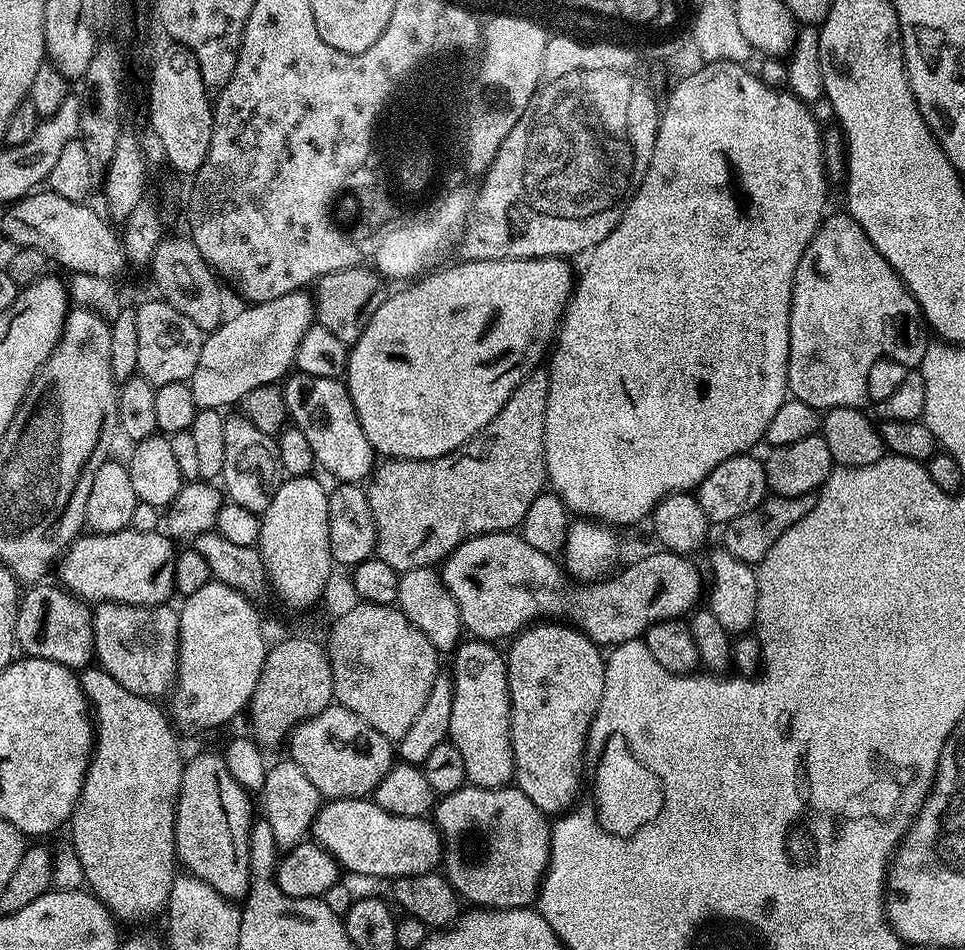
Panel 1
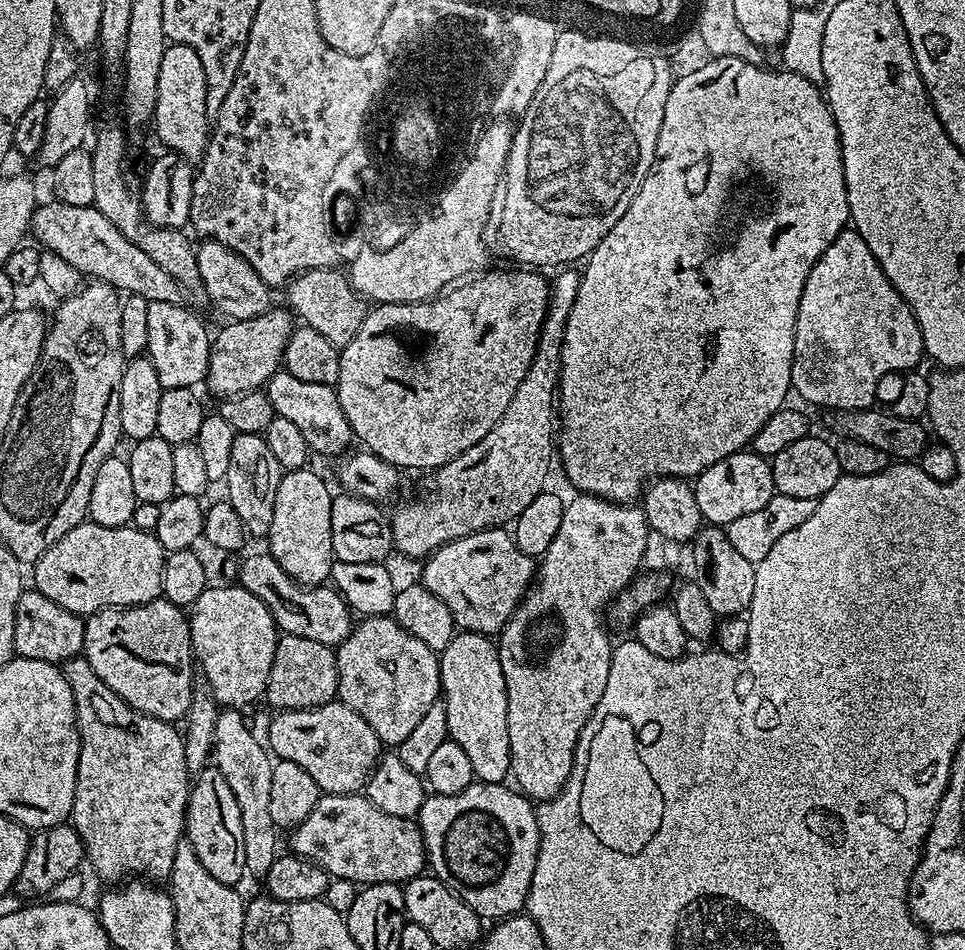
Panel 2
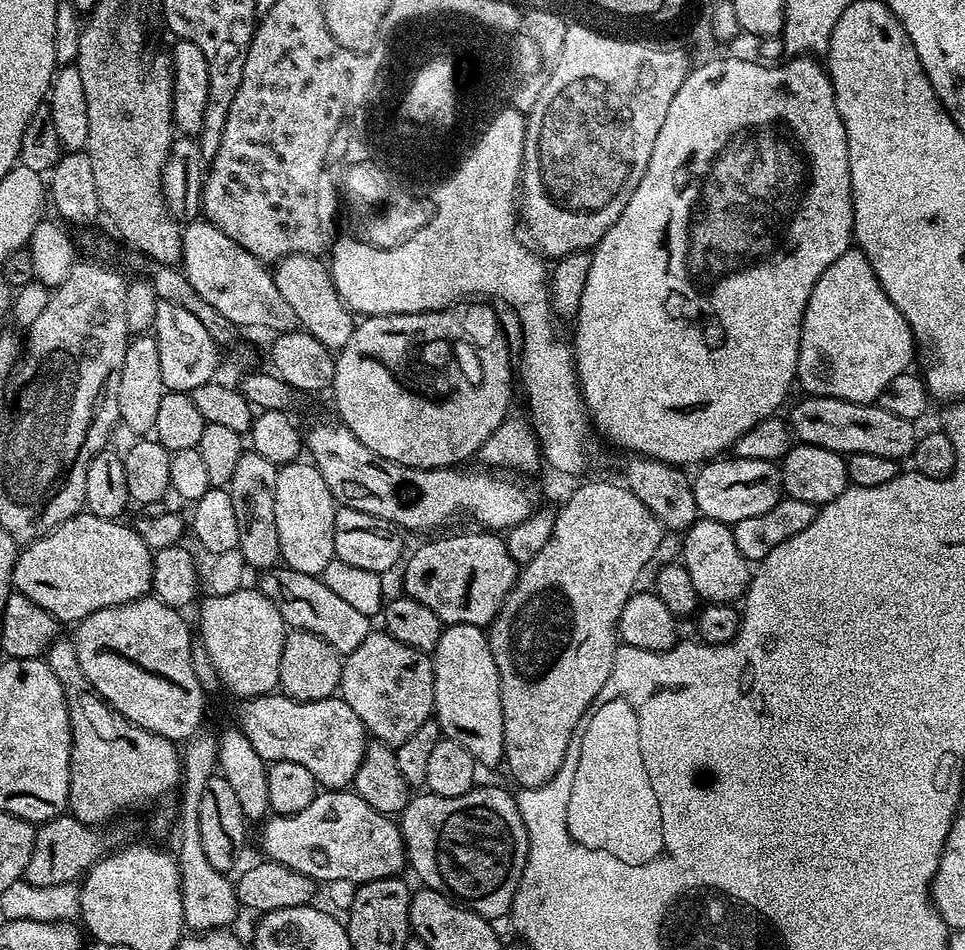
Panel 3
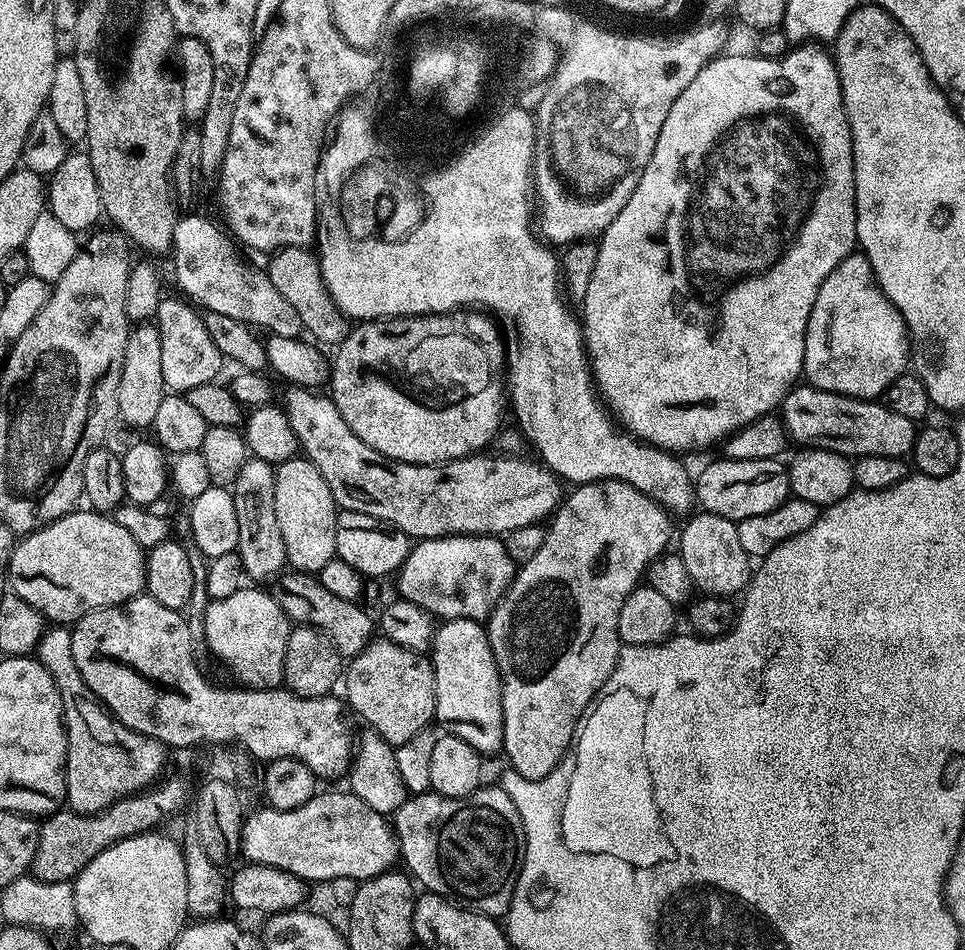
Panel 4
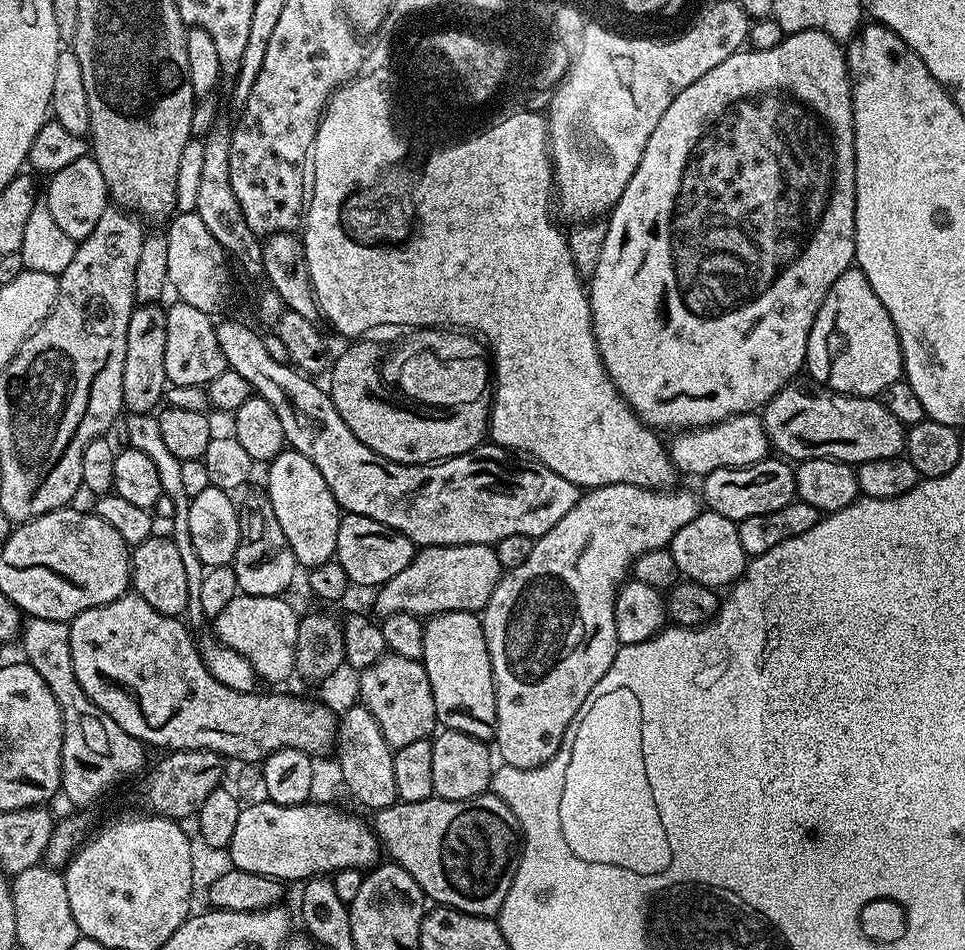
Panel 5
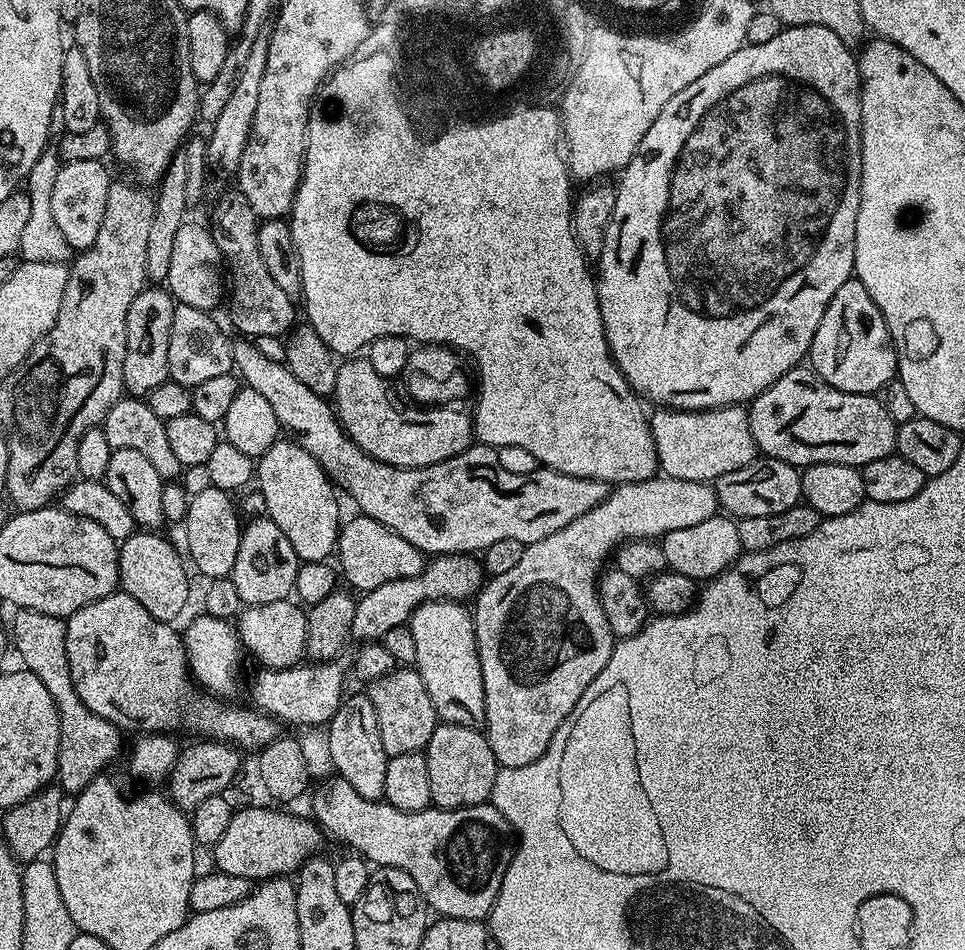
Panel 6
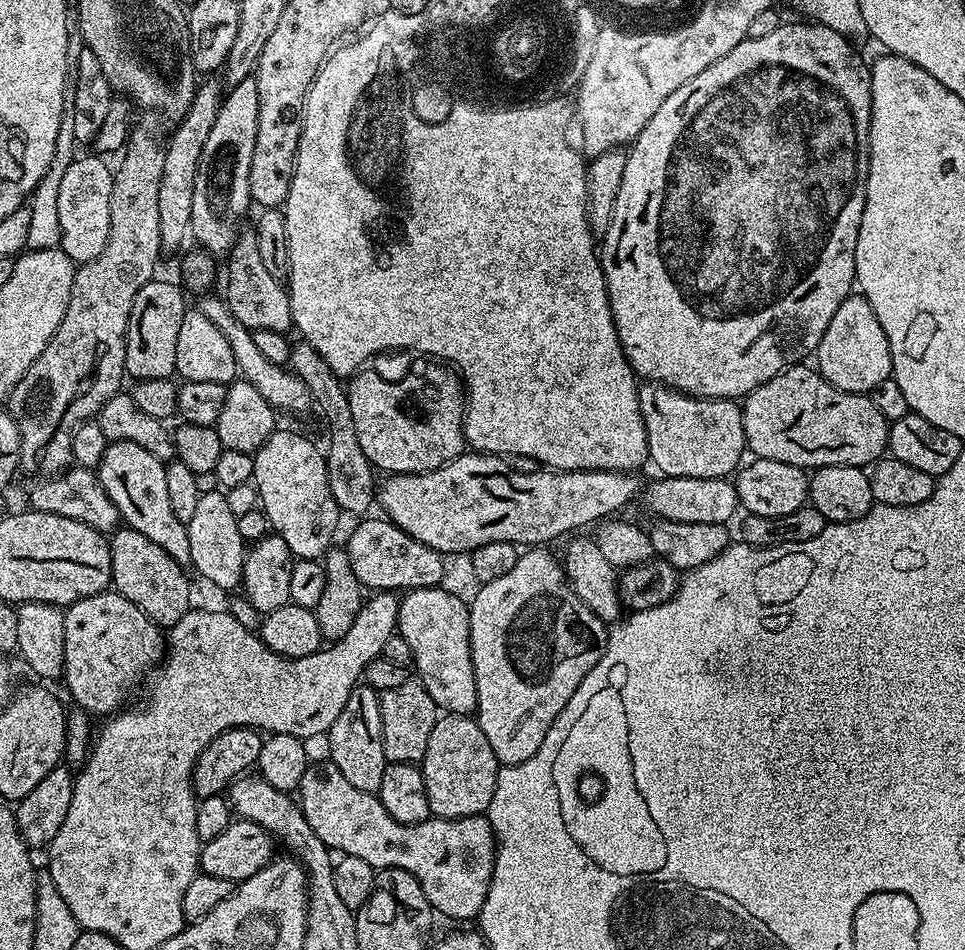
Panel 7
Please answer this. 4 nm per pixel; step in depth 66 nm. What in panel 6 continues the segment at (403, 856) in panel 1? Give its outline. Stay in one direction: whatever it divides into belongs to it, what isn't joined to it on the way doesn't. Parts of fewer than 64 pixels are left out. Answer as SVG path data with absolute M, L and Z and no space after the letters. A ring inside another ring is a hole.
M241 807L233 811L230 826L222 833L222 838L214 845L216 852L215 867L226 874L234 874L234 878L246 878L253 882L263 882L273 878L284 878L289 874L299 873L302 865L309 857L321 851L320 843L326 840L325 833L315 820L304 816L291 816L288 812L275 812L275 807L249 808Z

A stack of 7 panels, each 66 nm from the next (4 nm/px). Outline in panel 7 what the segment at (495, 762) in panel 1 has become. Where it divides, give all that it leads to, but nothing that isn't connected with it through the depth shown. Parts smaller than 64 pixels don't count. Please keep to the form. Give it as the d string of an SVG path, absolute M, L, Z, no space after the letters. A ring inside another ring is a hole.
M444 586L434 588L414 588L400 596L400 609L396 623L398 635L406 638L418 682L434 698L437 709L454 716L472 716L476 711L478 690L474 682L474 662L470 654L470 614L469 605L460 596L447 592Z

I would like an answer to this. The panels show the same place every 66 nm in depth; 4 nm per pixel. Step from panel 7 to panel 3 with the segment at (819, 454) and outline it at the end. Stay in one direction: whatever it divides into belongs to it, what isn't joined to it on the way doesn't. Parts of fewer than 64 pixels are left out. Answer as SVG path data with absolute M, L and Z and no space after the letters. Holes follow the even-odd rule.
M805 395L792 408L790 427L802 444L822 446L841 454L878 454L878 458L907 461L918 439L917 425L876 404L855 404L838 398Z

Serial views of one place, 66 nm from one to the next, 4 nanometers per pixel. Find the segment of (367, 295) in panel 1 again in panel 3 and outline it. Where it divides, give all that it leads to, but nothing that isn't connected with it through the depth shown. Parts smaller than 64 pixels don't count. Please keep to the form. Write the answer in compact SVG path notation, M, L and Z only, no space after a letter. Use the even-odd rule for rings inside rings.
M302 254L283 256L281 260L275 261L271 276L287 305L297 315L298 325L303 331L318 338L322 346L333 350L339 350L346 346L346 342L350 342L350 334L355 330L357 321L352 309L347 308L342 302L332 281L332 273L321 257Z

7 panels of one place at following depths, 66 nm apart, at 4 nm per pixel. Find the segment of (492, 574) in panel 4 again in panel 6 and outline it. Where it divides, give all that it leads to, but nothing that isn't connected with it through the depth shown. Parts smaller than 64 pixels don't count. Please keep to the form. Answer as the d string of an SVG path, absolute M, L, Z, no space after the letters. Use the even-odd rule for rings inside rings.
M464 554L455 556L437 556L429 559L419 576L398 578L394 582L382 582L374 590L359 597L356 617L352 623L352 635L360 642L376 642L385 636L394 626L405 626L412 618L412 611L420 604L431 600L467 601L477 595L481 587L482 568L475 559Z

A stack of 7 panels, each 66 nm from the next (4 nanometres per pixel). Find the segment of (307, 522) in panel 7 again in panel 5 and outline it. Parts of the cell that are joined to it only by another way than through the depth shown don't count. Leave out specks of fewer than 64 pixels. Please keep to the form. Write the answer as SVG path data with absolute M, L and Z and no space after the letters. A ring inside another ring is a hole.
M285 450L279 452L267 468L266 495L274 506L274 518L278 518L282 534L286 534L286 542L290 542L290 550L294 550L297 565L311 570L333 559L342 509L334 494L330 494L330 486L326 486L326 478L322 478L318 466L314 466L306 454Z

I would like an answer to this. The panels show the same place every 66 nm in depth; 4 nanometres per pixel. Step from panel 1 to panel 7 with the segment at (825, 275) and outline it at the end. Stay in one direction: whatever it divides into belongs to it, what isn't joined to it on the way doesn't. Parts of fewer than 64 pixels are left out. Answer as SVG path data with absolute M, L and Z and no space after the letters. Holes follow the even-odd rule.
M863 294L847 296L842 306L838 306L834 318L830 318L830 326L826 326L822 342L816 347L814 364L820 375L843 392L868 394L874 386L878 386L878 382L891 377L890 342L882 330L882 322L878 322L878 314L874 314Z

